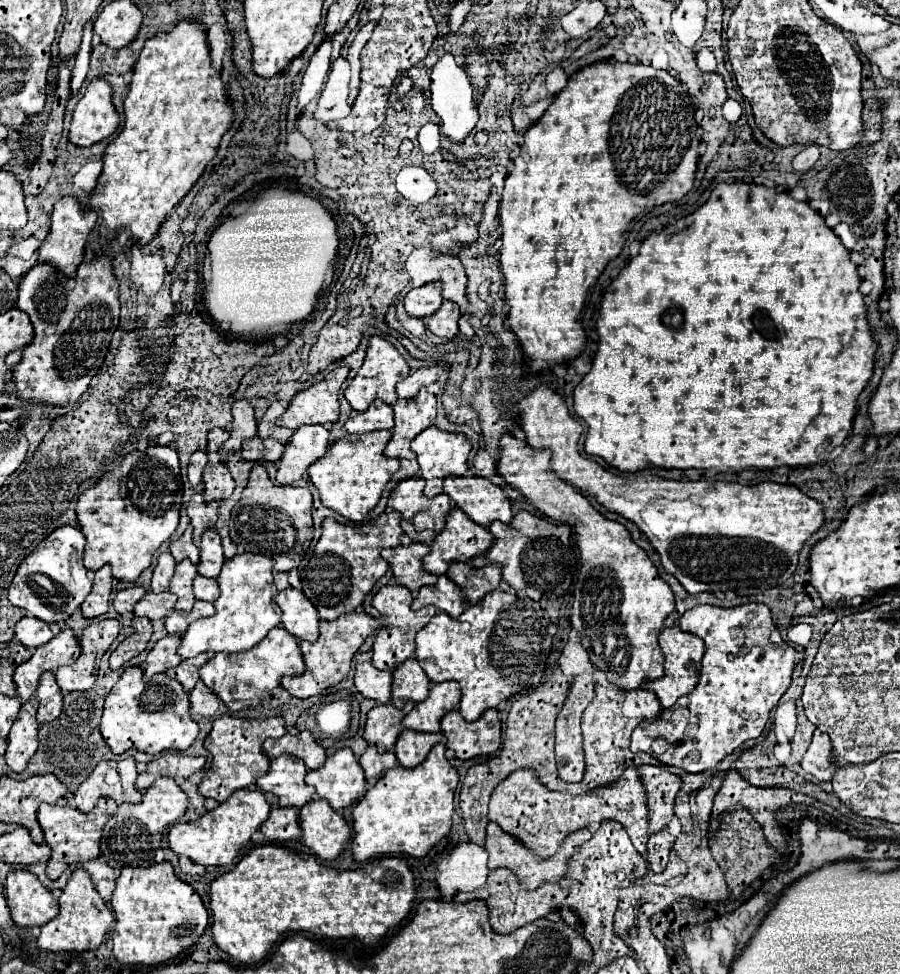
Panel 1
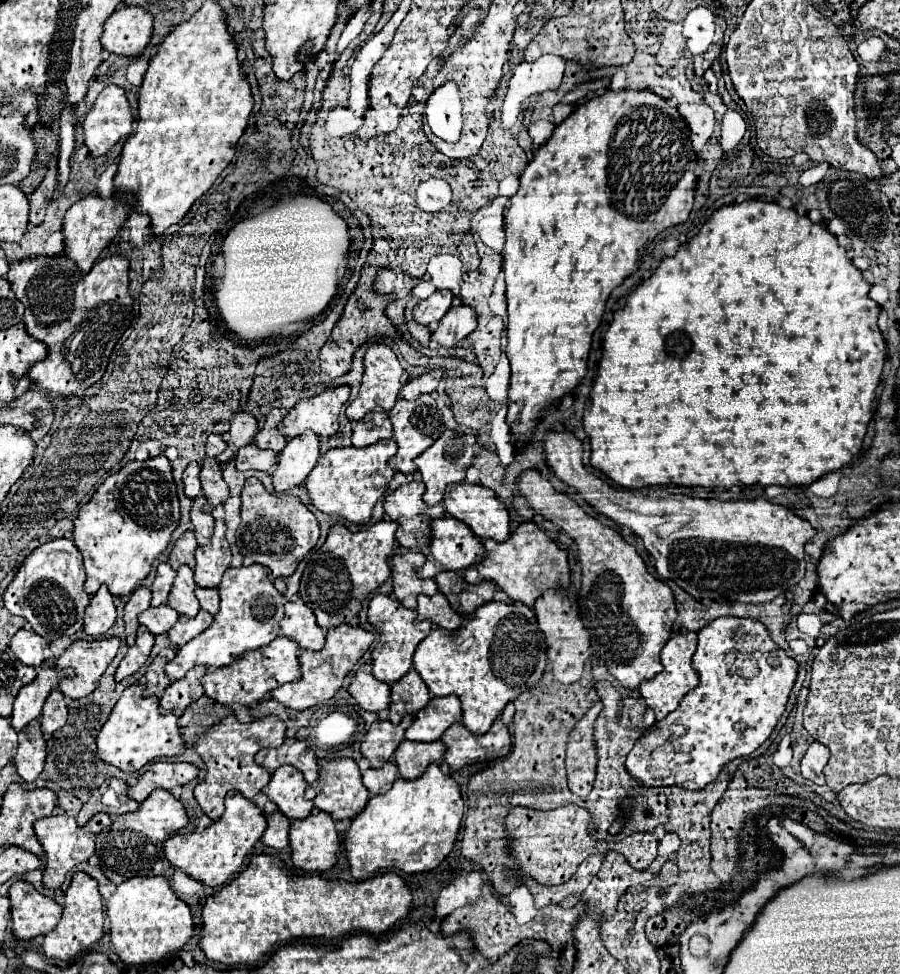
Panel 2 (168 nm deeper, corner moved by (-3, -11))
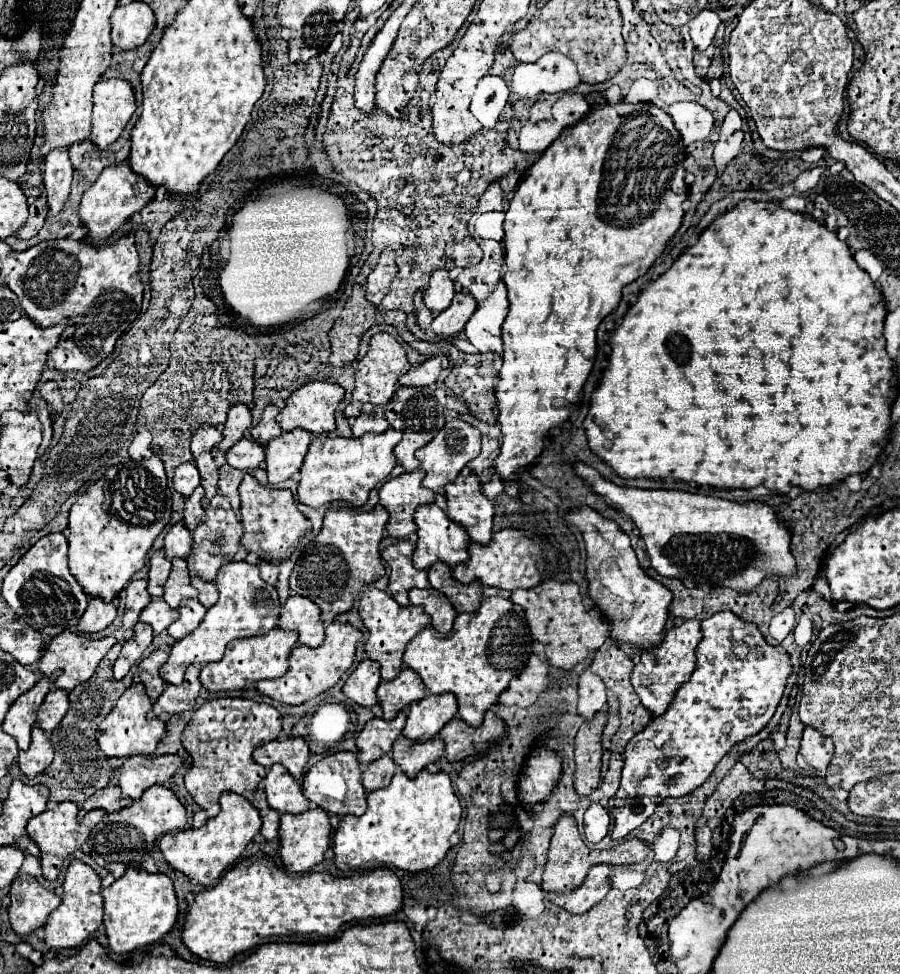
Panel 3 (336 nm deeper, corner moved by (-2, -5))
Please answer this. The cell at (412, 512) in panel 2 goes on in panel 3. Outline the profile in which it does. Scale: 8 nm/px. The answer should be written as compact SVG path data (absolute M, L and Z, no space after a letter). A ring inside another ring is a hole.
M417 469L413 473L403 473L391 481L387 481L379 489L381 505L389 513L389 521L385 525L387 533L397 539L405 539L417 531L413 513L415 507L427 505L435 501L435 493L421 485L425 471Z

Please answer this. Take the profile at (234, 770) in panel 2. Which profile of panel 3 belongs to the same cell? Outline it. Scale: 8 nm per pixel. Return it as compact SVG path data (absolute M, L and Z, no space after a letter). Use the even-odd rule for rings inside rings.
M221 697L207 701L193 713L193 719L187 723L181 735L181 743L193 759L191 769L185 773L185 787L209 817L215 817L219 813L219 795L223 791L243 795L245 791L253 791L263 781L267 769L257 765L251 753L255 751L255 747L277 739L279 731L279 711L251 699Z

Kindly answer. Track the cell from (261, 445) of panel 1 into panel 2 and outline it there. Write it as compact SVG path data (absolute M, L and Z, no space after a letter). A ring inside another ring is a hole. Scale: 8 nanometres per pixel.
M248 445L242 447L236 457L234 457L236 469L246 471L246 469L262 469L262 471L272 471L276 465L276 453L272 451L262 451L258 445Z

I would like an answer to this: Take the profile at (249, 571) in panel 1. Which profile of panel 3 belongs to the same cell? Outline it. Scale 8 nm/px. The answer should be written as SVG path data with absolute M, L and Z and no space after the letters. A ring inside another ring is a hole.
M247 561L227 563L219 569L215 585L219 591L219 601L211 609L207 609L205 619L193 633L189 633L171 647L169 659L161 665L159 675L165 683L181 685L183 673L189 665L205 665L211 661L221 661L225 647L233 639L263 635L275 627L281 611L277 589L259 577L257 565L249 565Z

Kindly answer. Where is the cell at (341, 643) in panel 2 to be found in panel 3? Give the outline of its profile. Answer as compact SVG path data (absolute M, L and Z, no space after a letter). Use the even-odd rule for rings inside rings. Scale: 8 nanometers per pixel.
M333 621L325 627L325 641L321 647L311 649L311 647L295 647L291 649L289 655L289 669L285 675L277 677L277 679L267 679L267 681L257 681L257 691L261 695L267 695L279 703L287 703L287 705L301 705L313 697L317 697L319 693L325 693L327 689L331 689L333 685L337 685L337 681L343 677L343 673L353 665L353 657L355 657L355 645L357 641L363 637L363 633L359 629L355 629L349 623L339 623Z

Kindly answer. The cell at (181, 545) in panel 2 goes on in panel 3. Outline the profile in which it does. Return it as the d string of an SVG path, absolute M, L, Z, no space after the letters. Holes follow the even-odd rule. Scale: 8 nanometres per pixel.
M175 523L171 531L165 535L165 557L171 561L175 557L185 559L191 551L191 533L183 523Z

